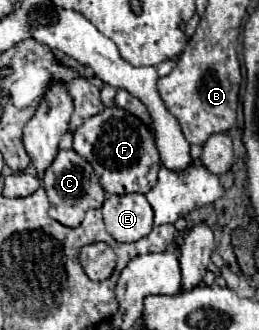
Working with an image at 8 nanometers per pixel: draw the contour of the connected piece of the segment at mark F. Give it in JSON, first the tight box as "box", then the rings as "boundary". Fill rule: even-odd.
{"box":[74,107,162,195],"boundary":[[[106,107],[102,113],[86,119],[86,123],[74,131],[74,151],[94,167],[104,191],[110,195],[146,195],[146,191],[154,187],[162,167],[152,131],[142,119],[120,107]]]}

